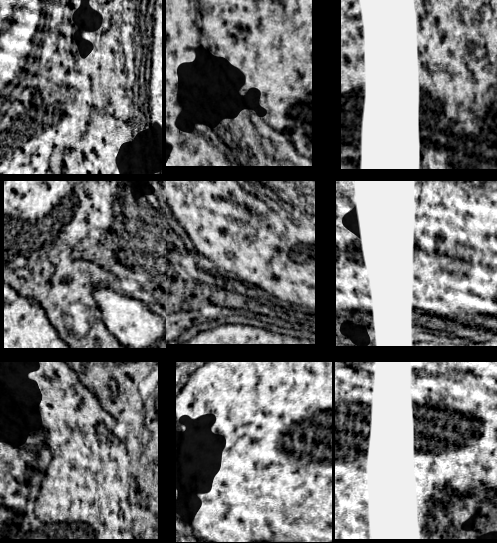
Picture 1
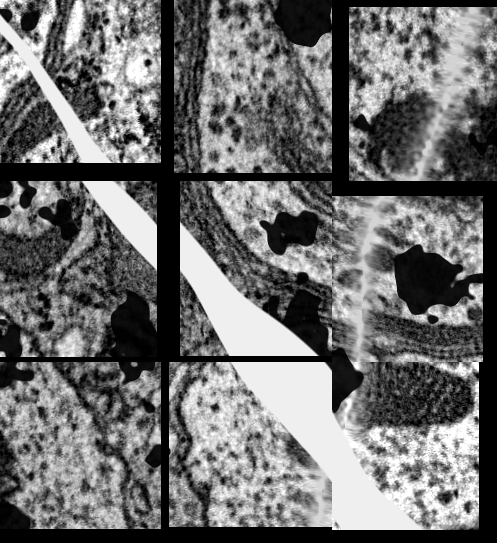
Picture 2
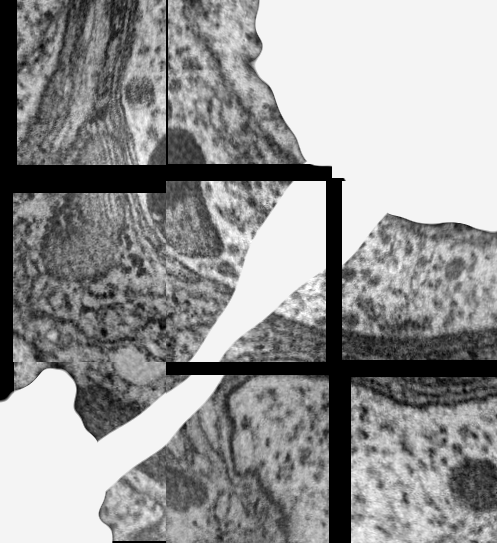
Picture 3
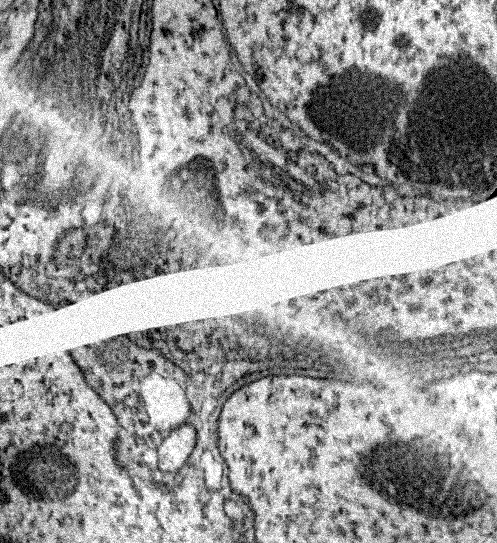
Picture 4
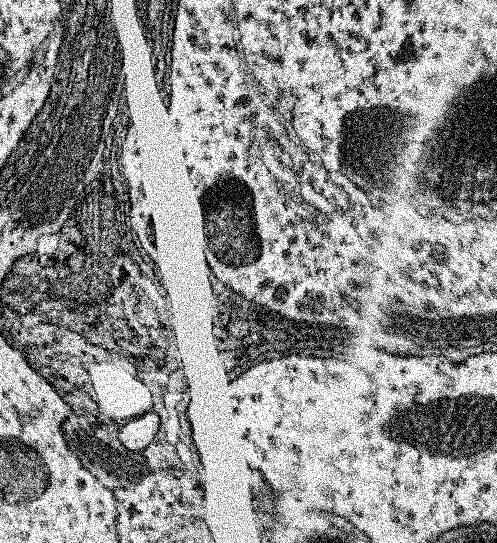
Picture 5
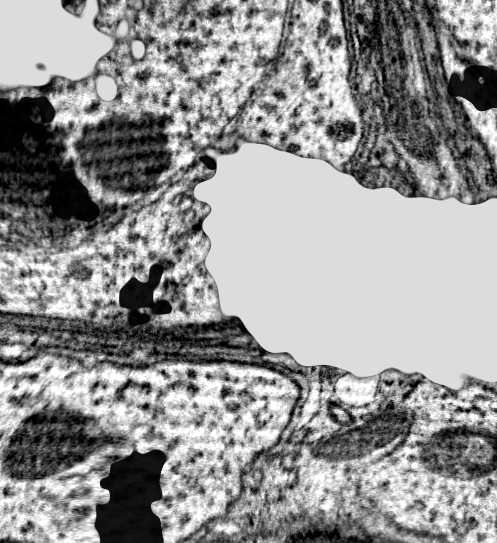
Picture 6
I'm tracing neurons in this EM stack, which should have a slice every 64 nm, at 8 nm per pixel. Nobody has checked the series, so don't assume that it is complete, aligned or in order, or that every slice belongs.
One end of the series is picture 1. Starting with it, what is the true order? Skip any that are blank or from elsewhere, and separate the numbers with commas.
1, 2, 4, 5, 6, 3

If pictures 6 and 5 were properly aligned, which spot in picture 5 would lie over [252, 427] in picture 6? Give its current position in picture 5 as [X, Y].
[272, 436]

